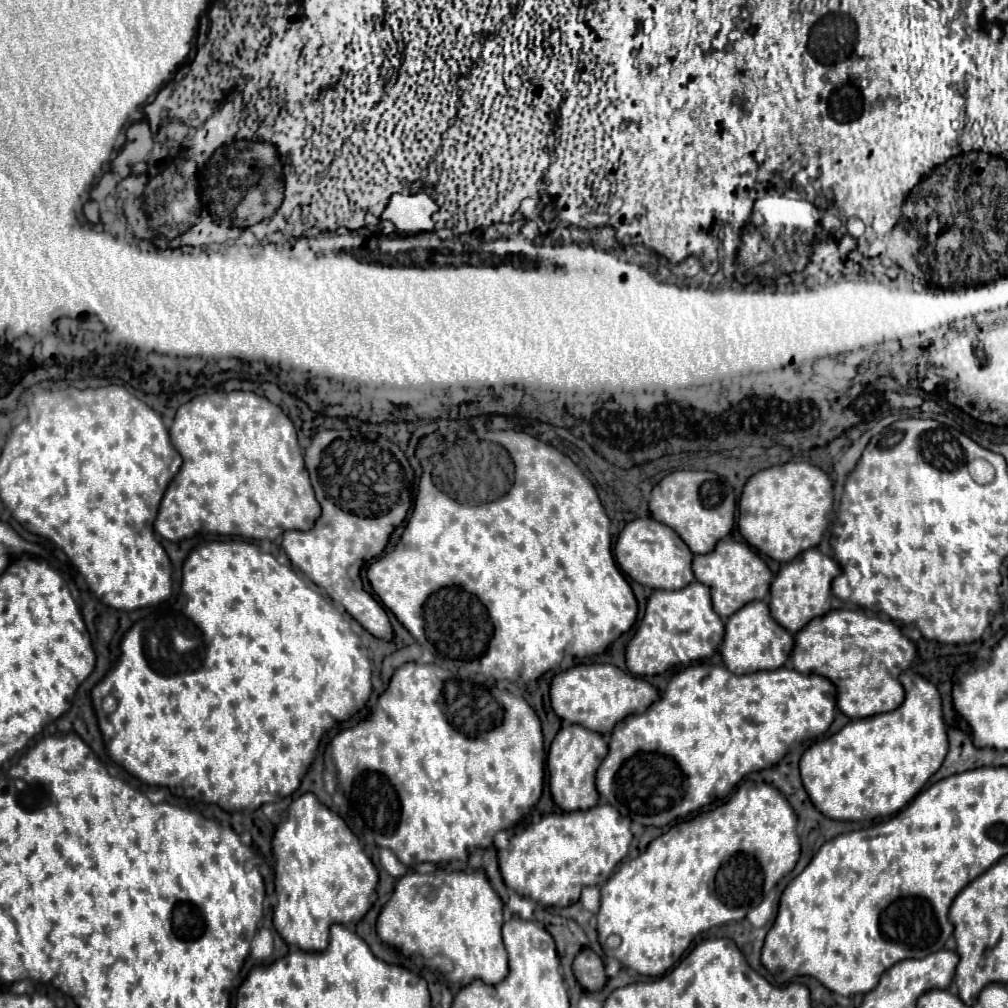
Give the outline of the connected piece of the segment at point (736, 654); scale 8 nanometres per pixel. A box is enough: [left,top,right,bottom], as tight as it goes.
[720,601,794,675]

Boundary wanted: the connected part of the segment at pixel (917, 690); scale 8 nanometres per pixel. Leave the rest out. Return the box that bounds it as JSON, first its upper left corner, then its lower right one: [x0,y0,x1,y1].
[800,671,948,821]

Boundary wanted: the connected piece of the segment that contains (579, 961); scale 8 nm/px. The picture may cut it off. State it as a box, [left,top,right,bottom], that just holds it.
[572,947,608,991]

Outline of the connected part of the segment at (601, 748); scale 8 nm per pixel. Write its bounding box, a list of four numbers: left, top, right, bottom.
[548,725,608,811]

